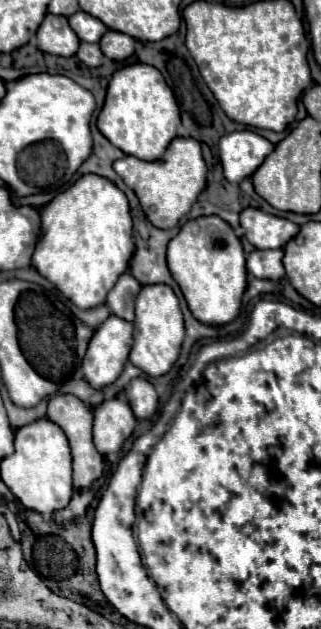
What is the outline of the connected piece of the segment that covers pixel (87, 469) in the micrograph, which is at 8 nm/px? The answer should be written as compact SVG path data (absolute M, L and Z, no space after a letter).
M55 394L49 400L47 406L47 418L55 422L67 436L71 454L73 454L73 486L75 490L89 488L101 474L103 474L103 456L95 450L93 438L91 438L91 428L93 428L93 412L87 408L79 398L71 394Z

